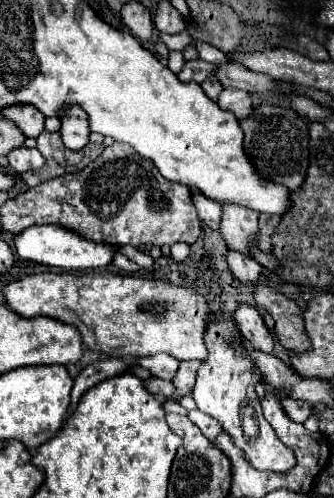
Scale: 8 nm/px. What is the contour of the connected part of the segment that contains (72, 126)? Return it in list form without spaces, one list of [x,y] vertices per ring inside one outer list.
[[[73,106],[69,114],[61,118],[61,138],[69,150],[81,150],[89,142],[89,116],[79,106]]]

